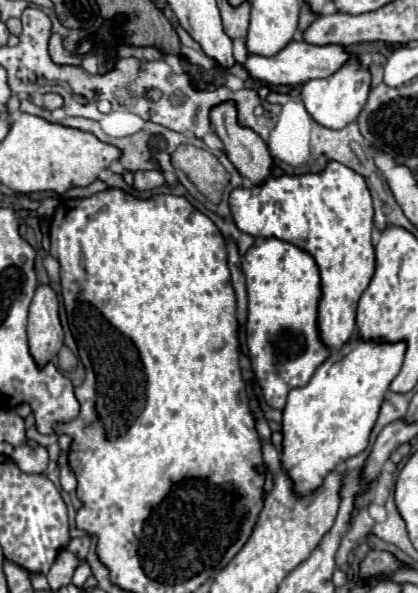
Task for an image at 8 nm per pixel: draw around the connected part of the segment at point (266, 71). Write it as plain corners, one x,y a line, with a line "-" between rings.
291,41
287,47
283,47
277,55
271,57
263,57
263,55
247,55
247,61
243,63
243,67
247,69
249,77
261,83
269,83
269,85
301,85
307,83
309,79
315,77
329,77
333,75
351,55
345,53
345,49
341,45
325,45
325,47
317,47
317,45
309,45
305,41

